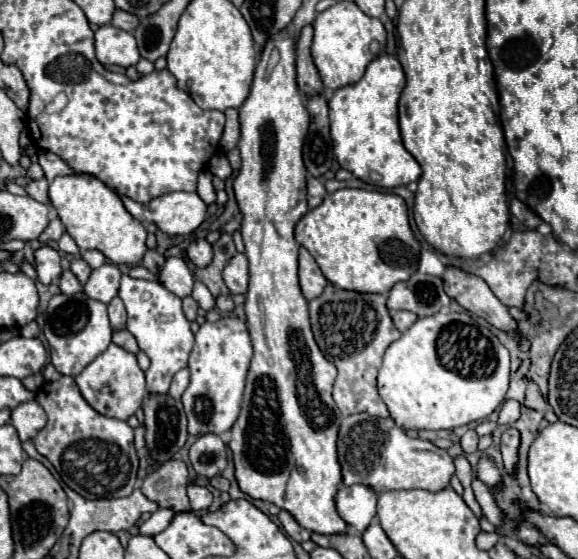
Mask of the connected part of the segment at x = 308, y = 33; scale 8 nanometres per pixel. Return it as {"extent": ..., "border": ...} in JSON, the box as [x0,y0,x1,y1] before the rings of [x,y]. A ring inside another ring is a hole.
{"extent":[296,24,324,94],"border":[[[312,24],[302,28],[302,34],[296,42],[296,76],[298,76],[296,80],[298,80],[298,88],[304,94],[322,94],[324,86],[312,62],[310,44],[312,44]]]}

